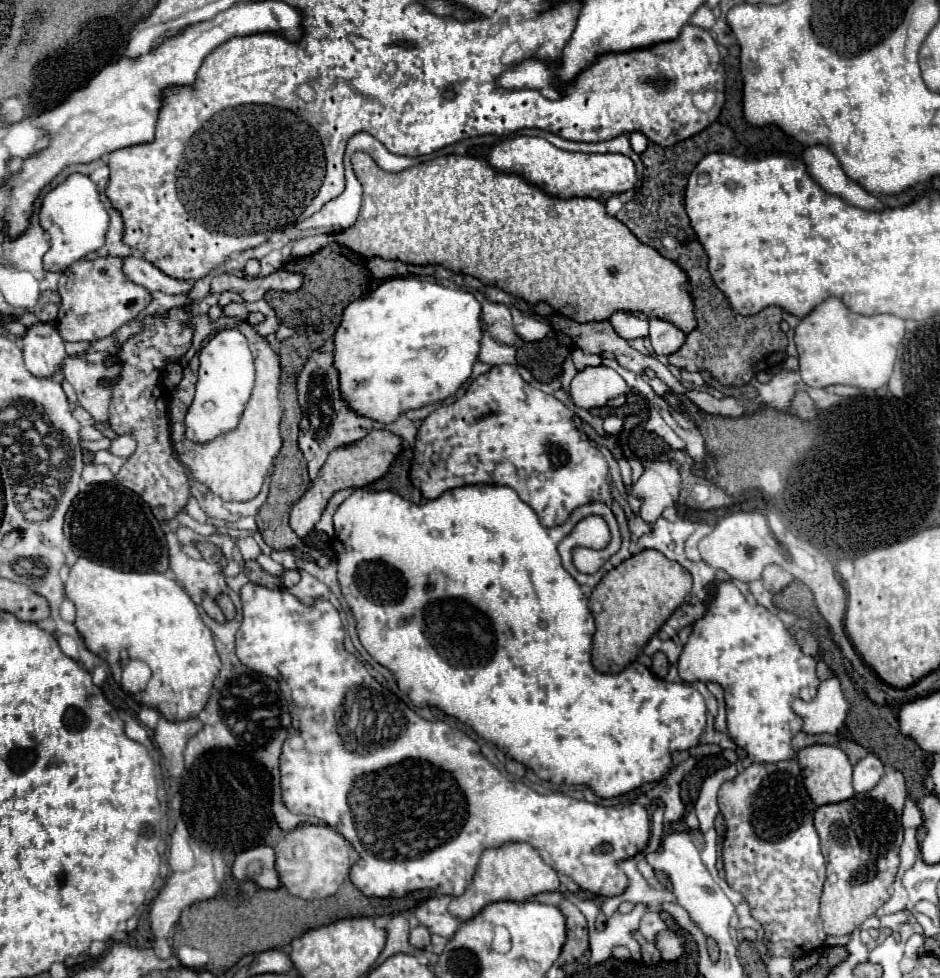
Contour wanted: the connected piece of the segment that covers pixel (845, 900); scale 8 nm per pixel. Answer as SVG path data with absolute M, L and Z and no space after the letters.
M892 770L876 784L876 788L816 810L814 826L820 834L822 854L828 866L820 902L820 916L828 936L852 934L868 916L888 902L898 870L898 850L902 844L900 816L906 796L902 772Z

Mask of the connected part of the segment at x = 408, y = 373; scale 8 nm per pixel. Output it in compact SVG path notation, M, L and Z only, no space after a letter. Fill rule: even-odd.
M392 278L392 280L382 282L374 292L370 292L364 298L358 298L346 306L342 324L338 326L338 330L334 334L334 356L336 356L336 368L340 372L340 390L344 392L344 396L348 396L348 400L352 400L352 408L356 408L356 412L360 412L362 416L372 416L374 420L380 420L380 422L394 422L406 410L420 408L420 406L426 406L432 402L440 402L440 400L452 396L470 378L472 366L478 358L480 340L482 340L480 314L482 314L480 302L470 292L464 292L458 288L446 288L442 284L428 282L422 278Z

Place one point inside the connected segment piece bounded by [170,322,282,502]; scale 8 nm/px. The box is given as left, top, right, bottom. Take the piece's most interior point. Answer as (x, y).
(234, 465)

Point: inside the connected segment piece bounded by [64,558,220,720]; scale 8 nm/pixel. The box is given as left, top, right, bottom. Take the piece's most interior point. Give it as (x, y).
(147, 614)

